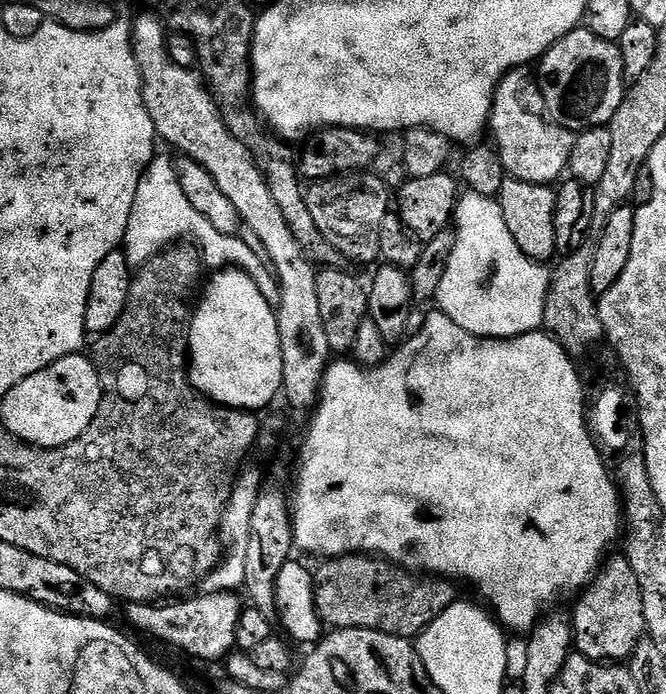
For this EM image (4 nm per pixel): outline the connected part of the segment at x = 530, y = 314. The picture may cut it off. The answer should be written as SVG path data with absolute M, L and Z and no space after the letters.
M465 191L456 203L454 235L456 241L435 298L444 318L486 340L509 340L523 332L541 331L550 272L518 250L498 201Z

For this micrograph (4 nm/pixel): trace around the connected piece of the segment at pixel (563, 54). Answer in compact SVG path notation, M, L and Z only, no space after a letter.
M579 27L575 28L570 34L566 34L560 39L550 51L544 53L538 61L538 69L540 68L540 80L538 76L538 88L540 84L540 92L544 95L544 104L548 107L547 115L550 117L552 123L559 128L568 128L573 134L585 132L587 128L602 128L611 124L614 114L618 110L618 106L622 106L624 101L624 93L626 91L626 81L624 78L624 71L622 70L622 54L620 53L619 43L607 40L606 38L598 38L598 34L594 34L589 28Z

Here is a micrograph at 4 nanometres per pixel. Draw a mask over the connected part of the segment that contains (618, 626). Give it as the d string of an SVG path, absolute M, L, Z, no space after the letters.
M609 555L588 587L579 593L580 601L570 612L572 642L575 651L586 658L601 662L624 662L629 659L634 646L645 639L642 590L627 555Z

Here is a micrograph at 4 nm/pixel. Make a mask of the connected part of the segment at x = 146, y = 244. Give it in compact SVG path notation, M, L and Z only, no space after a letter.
M157 154L146 166L138 182L138 194L134 194L134 210L130 210L130 226L126 226L122 251L129 264L139 266L177 242L191 242L200 249L205 269L242 269L247 276L254 278L266 302L270 302L270 306L276 309L282 302L280 283L276 281L276 274L265 260L254 254L251 243L248 240L244 241L242 237L240 234L231 236L214 230L214 225L206 222L206 218L202 218L202 214L198 214L198 210L190 206L186 194L182 194L182 186L178 186L176 177L176 160Z

